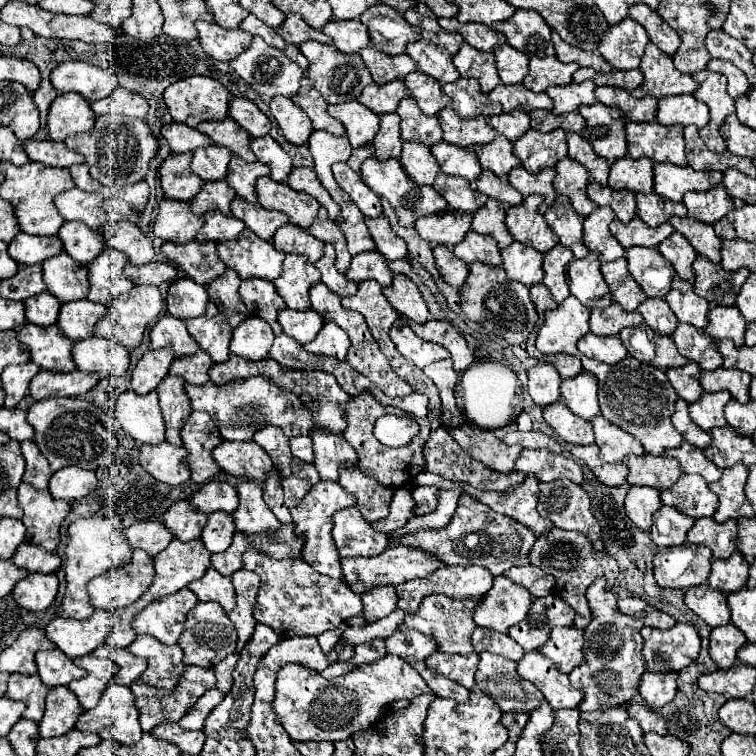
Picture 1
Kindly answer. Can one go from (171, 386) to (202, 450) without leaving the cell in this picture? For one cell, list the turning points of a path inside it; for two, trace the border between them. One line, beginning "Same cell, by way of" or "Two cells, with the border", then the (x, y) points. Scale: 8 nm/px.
Two cells, with the border (183, 446), (180, 437), (180, 431), (182, 430), (182, 427), (184, 427), (186, 419), (190, 416), (190, 413), (192, 413), (193, 410)

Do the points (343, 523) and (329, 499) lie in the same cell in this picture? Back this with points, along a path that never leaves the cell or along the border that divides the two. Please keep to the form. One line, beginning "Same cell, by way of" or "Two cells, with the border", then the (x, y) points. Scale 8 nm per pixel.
Two cells, with the border (341, 558), (332, 539), (332, 517), (338, 511), (356, 504)

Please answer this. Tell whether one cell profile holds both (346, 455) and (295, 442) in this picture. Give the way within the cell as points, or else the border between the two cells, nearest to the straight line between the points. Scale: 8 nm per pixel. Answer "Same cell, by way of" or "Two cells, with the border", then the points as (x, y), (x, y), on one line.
Two cells, with the border (310, 436), (312, 438), (312, 445), (315, 455), (315, 461), (313, 463)

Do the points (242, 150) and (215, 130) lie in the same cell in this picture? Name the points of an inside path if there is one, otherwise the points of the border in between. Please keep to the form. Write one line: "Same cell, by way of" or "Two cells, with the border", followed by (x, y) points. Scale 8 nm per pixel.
Same cell, by way of (230, 137)

